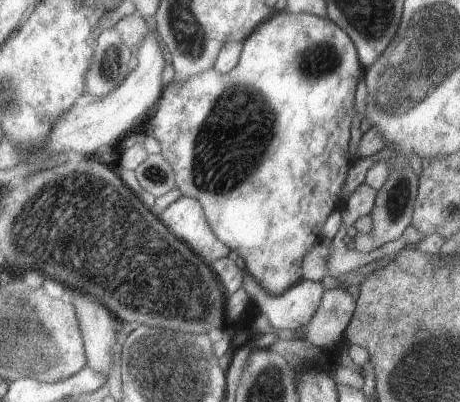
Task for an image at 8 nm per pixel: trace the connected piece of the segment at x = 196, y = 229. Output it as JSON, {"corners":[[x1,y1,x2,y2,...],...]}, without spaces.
{"corners":[[181,196,165,209,156,211,167,229,183,240,208,265,229,255,229,247,215,237,201,204,195,198]]}

